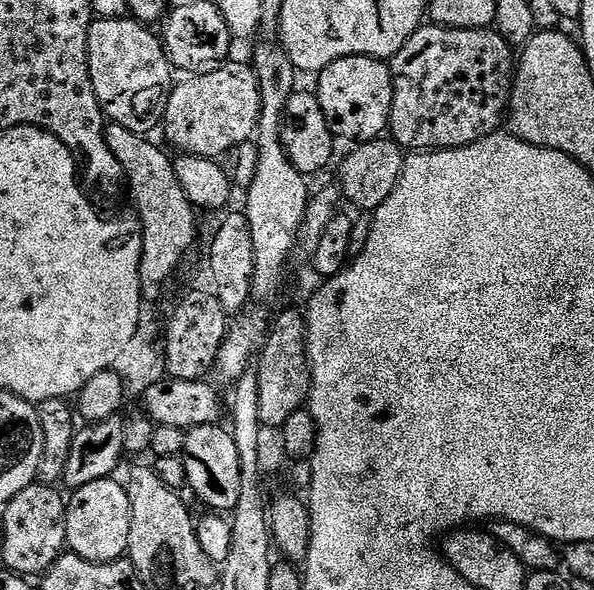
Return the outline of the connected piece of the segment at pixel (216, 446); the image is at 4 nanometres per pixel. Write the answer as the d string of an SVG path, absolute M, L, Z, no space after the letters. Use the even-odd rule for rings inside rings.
M222 423L197 426L186 435L182 457L188 485L202 503L211 507L208 509L219 514L230 513L237 506L237 498L241 498L241 458L237 458L237 442Z

